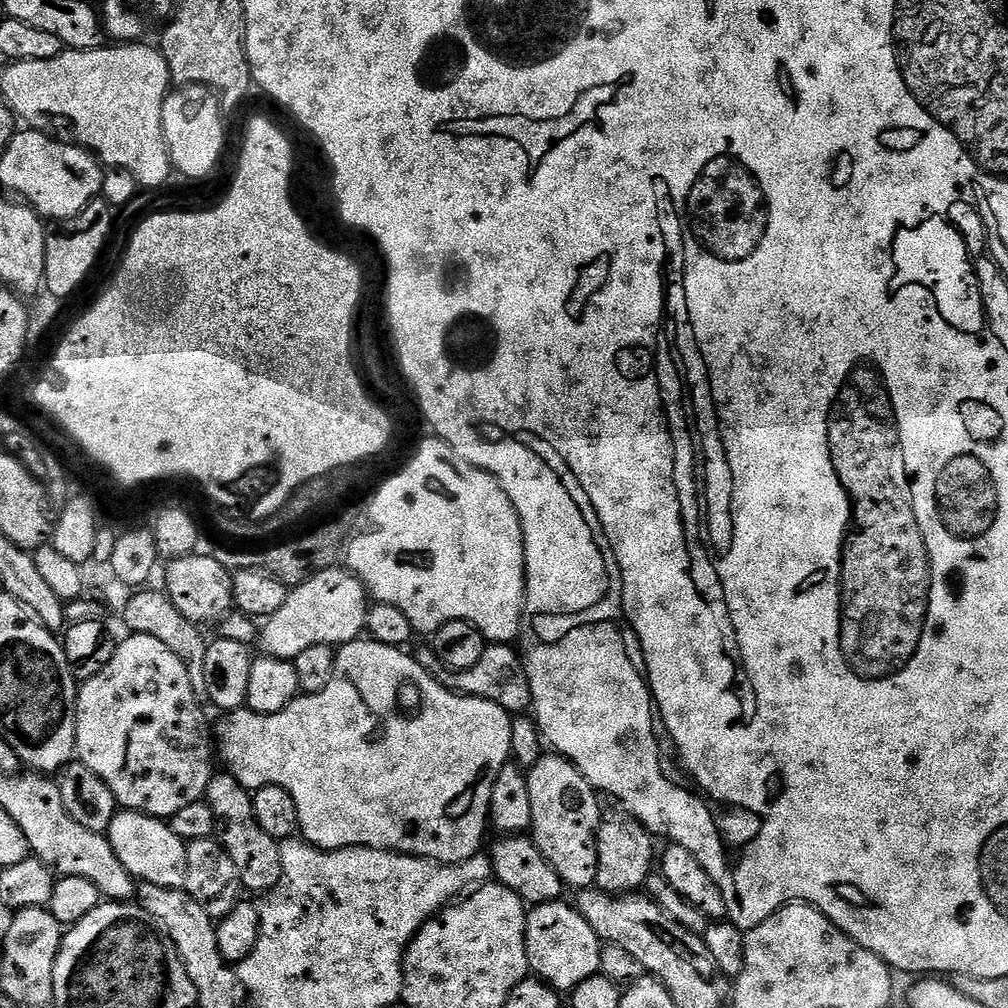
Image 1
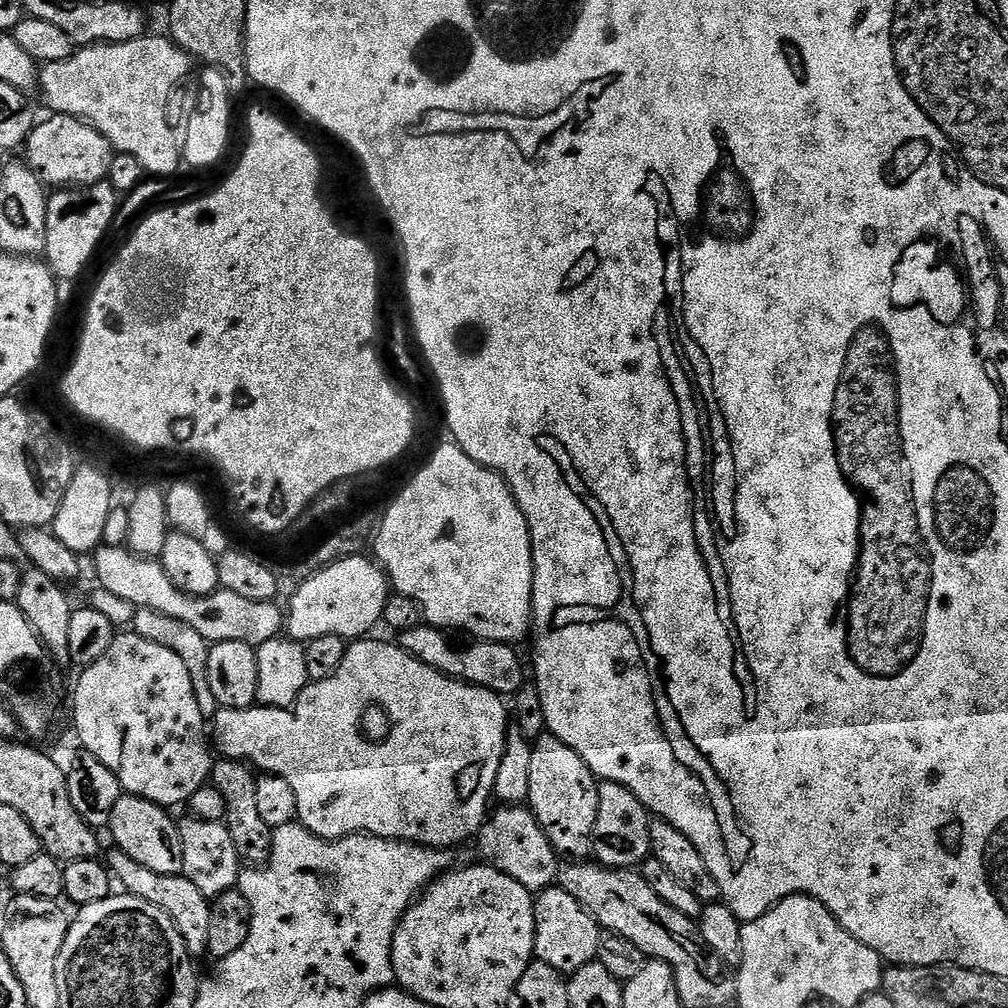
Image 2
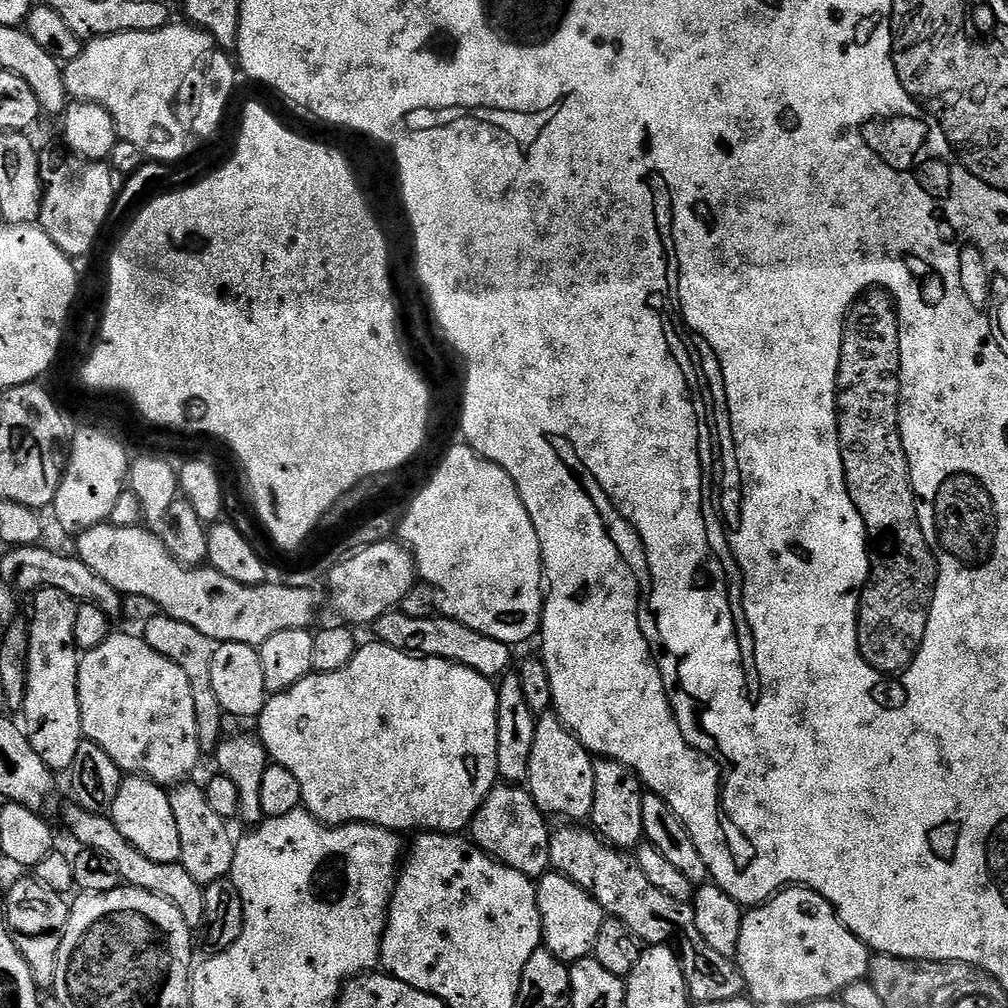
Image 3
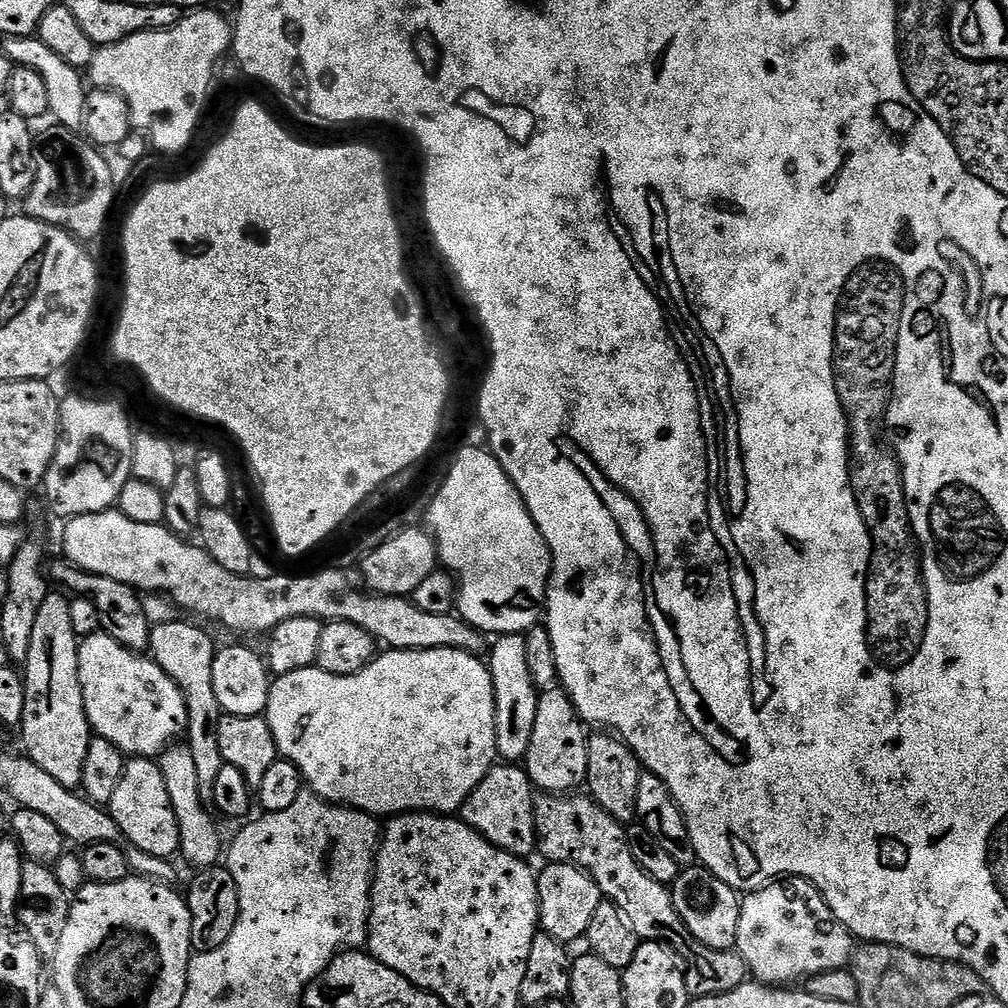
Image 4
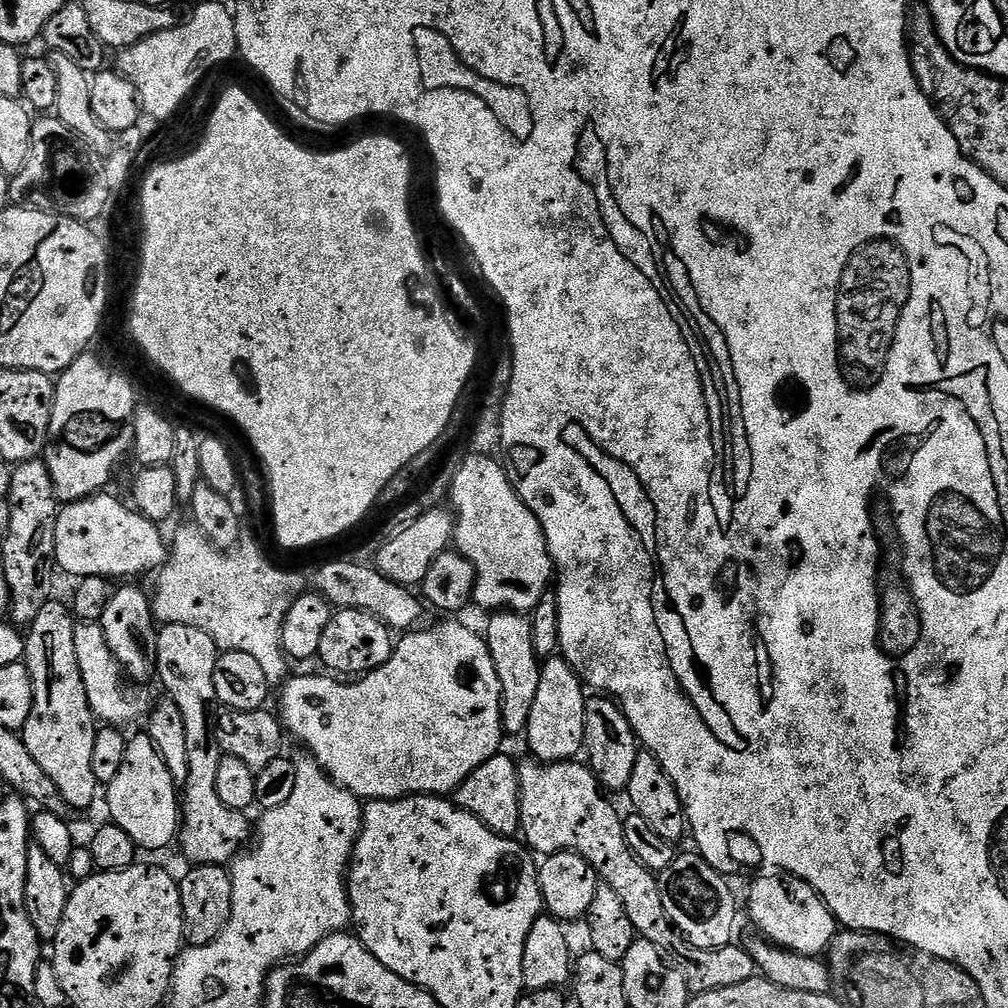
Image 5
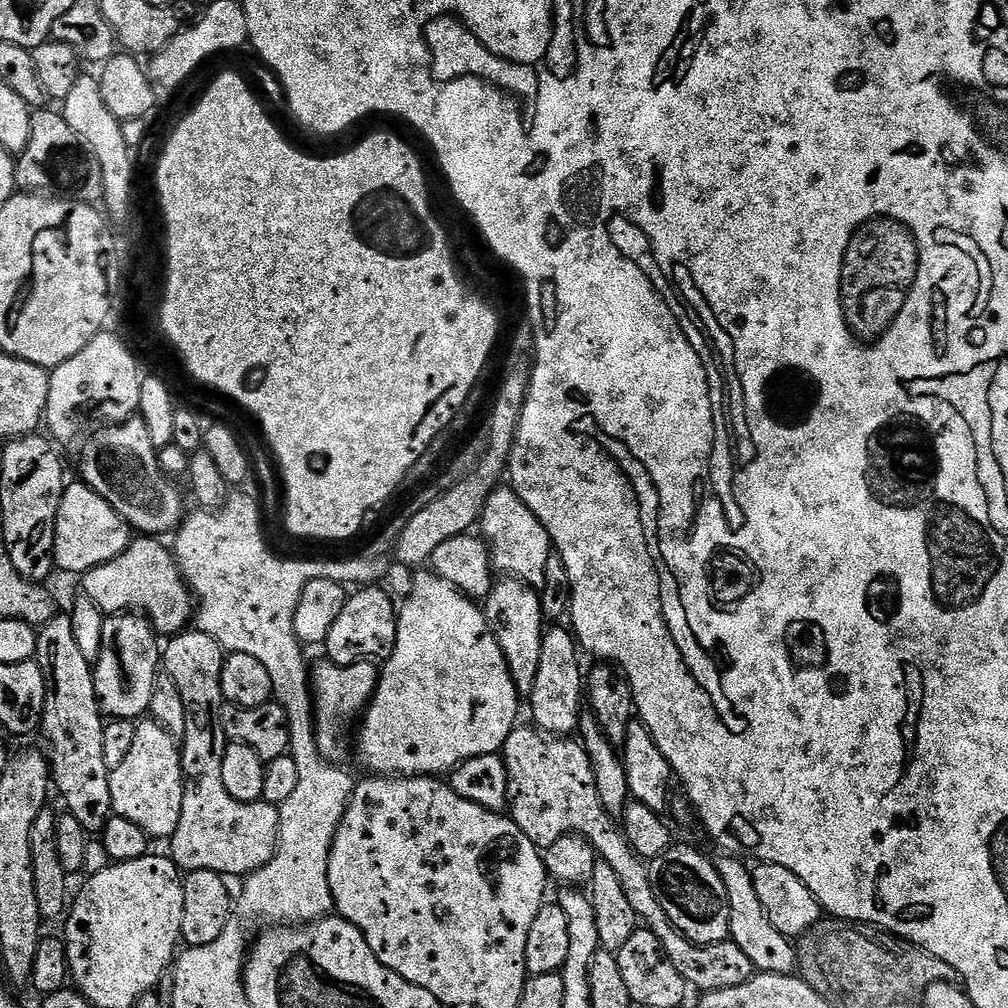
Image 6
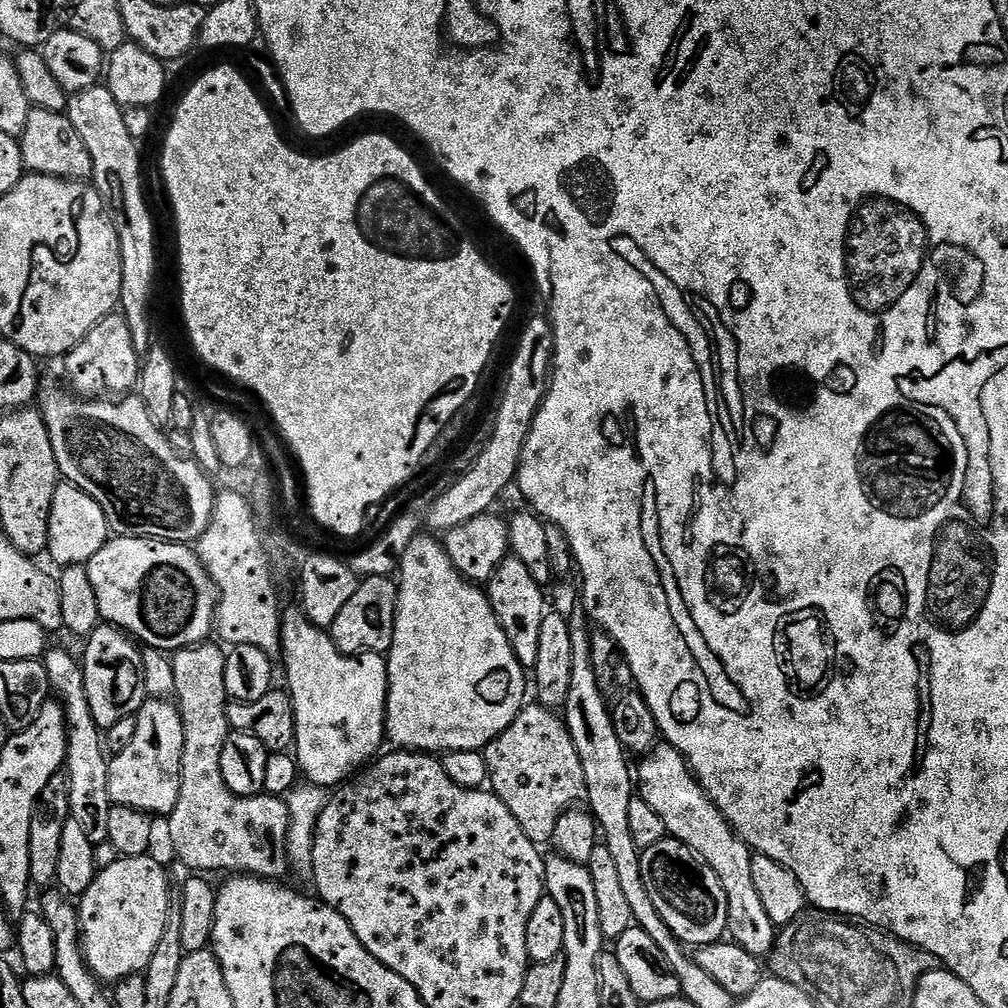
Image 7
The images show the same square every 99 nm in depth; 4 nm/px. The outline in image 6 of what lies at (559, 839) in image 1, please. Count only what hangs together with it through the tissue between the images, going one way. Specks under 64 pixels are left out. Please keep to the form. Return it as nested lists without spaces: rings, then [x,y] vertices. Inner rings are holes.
[[[548,626],[542,638],[542,659],[538,662],[538,678],[530,697],[531,723],[550,736],[568,738],[579,729],[582,705],[586,700],[586,676],[580,672],[581,649],[567,627]]]

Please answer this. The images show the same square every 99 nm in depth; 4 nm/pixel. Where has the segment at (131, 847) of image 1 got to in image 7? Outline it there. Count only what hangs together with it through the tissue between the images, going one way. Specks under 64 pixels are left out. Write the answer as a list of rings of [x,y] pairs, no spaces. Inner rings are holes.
[[[148,698],[136,713],[136,729],[134,738],[126,750],[115,753],[108,762],[108,781],[110,782],[110,798],[113,805],[121,804],[151,814],[156,818],[166,818],[178,806],[180,793],[180,767],[184,753],[184,731],[180,710],[168,698]]]

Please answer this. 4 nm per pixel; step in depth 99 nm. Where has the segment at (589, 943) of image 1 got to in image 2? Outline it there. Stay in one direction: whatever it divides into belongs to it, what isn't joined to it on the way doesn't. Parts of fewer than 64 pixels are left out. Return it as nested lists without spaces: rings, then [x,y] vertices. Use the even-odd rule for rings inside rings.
[[[559,886],[544,889],[535,897],[536,901],[536,951],[535,959],[546,962],[546,966],[554,966],[554,970],[565,974],[571,974],[578,971],[582,966],[593,963],[600,954],[600,937],[602,929],[597,924],[596,919],[590,915],[583,906],[574,898],[570,898],[570,894],[566,894],[566,890],[562,890]]]

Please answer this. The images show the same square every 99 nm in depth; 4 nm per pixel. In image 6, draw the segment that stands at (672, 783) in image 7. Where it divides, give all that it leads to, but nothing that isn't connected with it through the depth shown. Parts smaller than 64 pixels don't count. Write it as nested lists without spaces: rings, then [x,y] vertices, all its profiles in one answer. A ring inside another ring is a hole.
[[[721,855],[715,861],[718,874],[722,878],[722,886],[726,886],[726,898],[730,902],[730,930],[728,931],[732,943],[738,946],[738,950],[746,953],[750,958],[753,969],[756,972],[769,972],[770,974],[782,974],[791,976],[797,971],[796,949],[793,941],[783,936],[770,922],[770,918],[764,912],[762,902],[758,898],[758,890],[754,890],[754,878],[752,868],[743,859]]]

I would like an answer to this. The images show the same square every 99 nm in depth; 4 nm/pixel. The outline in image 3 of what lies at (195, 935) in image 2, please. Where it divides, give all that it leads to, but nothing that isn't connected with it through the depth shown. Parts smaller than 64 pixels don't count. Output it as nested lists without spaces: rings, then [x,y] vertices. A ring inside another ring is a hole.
[[[68,802],[64,808],[64,828],[80,843],[81,849],[97,852],[102,854],[102,858],[109,860],[127,887],[165,896],[175,908],[182,910],[182,918],[186,918],[189,928],[196,930],[201,927],[202,914],[206,914],[204,885],[194,882],[194,878],[190,878],[190,873],[179,862],[154,862],[151,858],[146,858],[142,850],[138,850],[130,841],[122,838],[111,815],[99,816],[75,802]]]

